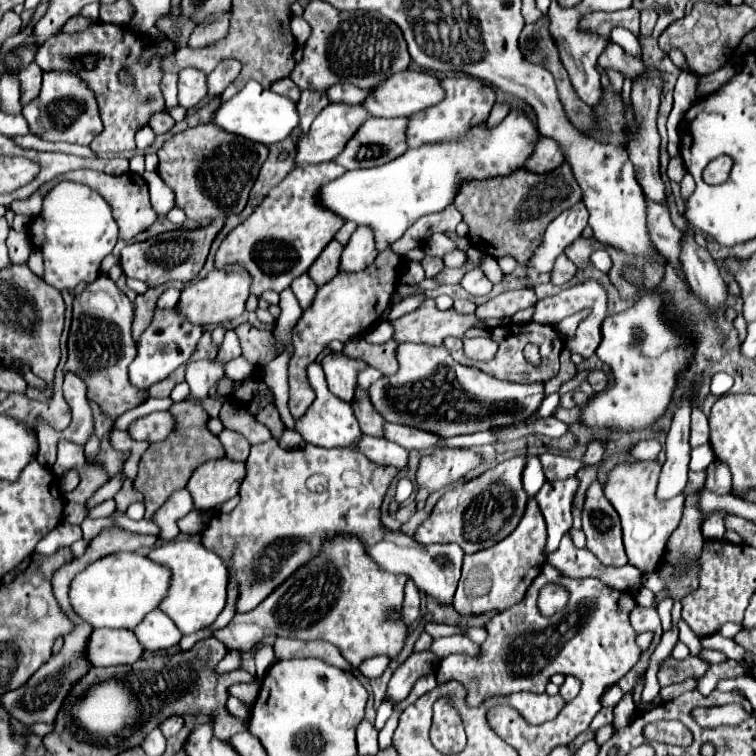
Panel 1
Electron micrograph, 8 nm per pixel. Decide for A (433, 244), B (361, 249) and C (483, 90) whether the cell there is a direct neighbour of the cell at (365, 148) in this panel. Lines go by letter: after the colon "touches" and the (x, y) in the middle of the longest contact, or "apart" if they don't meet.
A: apart
B: apart
C: touches (405, 133)

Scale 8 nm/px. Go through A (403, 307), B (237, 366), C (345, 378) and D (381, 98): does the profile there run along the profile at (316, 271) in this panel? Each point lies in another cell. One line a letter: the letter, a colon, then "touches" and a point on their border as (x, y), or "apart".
A: apart
B: apart
C: apart
D: apart

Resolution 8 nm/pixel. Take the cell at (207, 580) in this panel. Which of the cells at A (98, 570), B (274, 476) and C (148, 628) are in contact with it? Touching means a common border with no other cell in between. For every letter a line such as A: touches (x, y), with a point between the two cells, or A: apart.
A: touches (170, 574)
B: touches (216, 555)
C: touches (172, 620)

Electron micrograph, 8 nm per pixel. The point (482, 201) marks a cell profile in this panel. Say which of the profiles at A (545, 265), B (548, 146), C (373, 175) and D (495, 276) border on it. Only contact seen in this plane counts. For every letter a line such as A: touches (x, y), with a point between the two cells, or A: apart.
A: touches (546, 229)
B: touches (547, 172)
C: touches (477, 179)
D: touches (489, 255)

